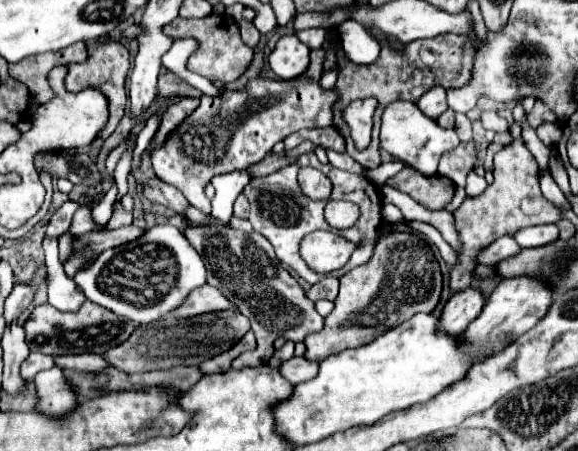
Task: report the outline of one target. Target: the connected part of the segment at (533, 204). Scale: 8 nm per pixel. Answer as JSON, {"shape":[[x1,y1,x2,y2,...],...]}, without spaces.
{"shape":[[521,123,511,125,511,137,513,143,503,147,493,161,493,185,487,187,477,197,465,197,463,205,453,213,455,225,463,241,463,251,459,253,459,265,451,271,449,289,451,293,457,293,461,289,467,289,471,283,471,271,477,261,479,249,491,245,495,239,503,235,513,235,517,229,529,227,529,225,545,225,545,223,557,223,561,219,561,211,553,207,539,189,539,169,535,157,529,153,521,139]]}

